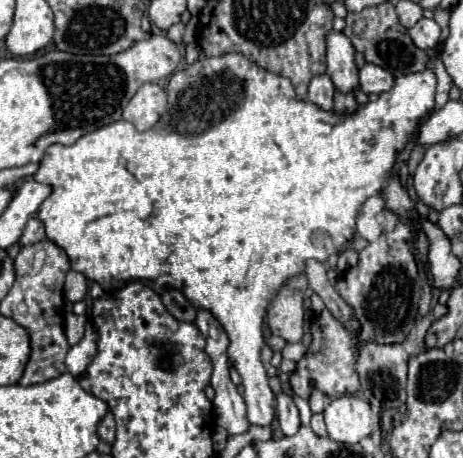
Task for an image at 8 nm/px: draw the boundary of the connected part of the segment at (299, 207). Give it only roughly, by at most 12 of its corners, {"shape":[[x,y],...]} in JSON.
{"shape":[[242,54],[176,116],[52,144],[36,218],[106,292],[224,326],[248,422],[262,322],[356,232],[434,108],[432,68],[354,114]]}

